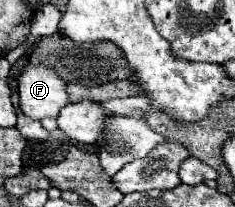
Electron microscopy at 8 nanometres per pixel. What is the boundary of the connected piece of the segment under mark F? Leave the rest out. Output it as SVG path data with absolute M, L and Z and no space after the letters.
M27 65L19 79L19 111L27 115L29 119L41 121L45 117L57 117L59 109L69 103L67 91L65 91L65 81L57 77L55 71L43 67L43 65Z

